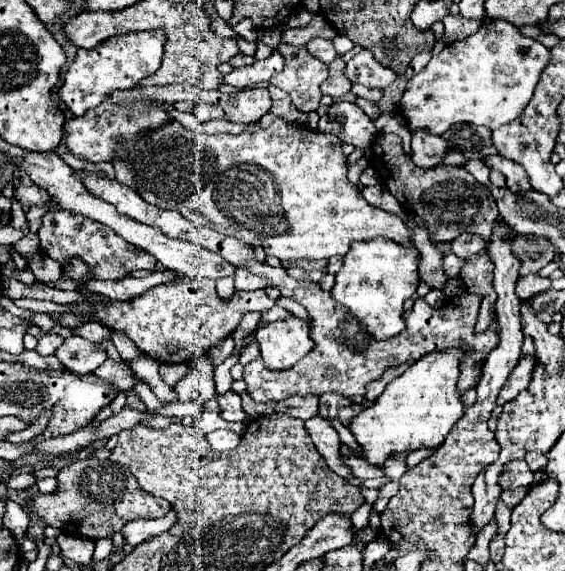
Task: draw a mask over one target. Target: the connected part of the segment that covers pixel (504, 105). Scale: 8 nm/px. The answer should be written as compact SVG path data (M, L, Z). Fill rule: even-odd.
M505 20L483 22L475 34L445 46L419 74L407 80L399 112L411 134L427 130L441 136L449 126L461 122L495 130L525 110L547 62L549 48L523 36L517 26Z

